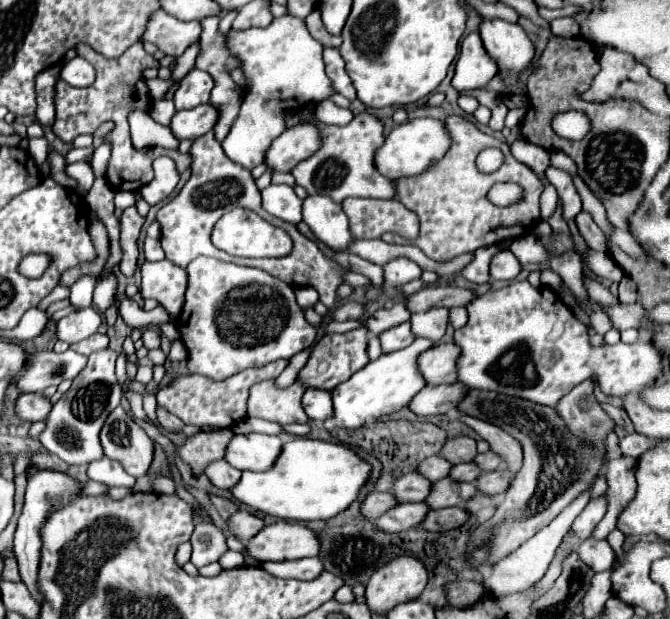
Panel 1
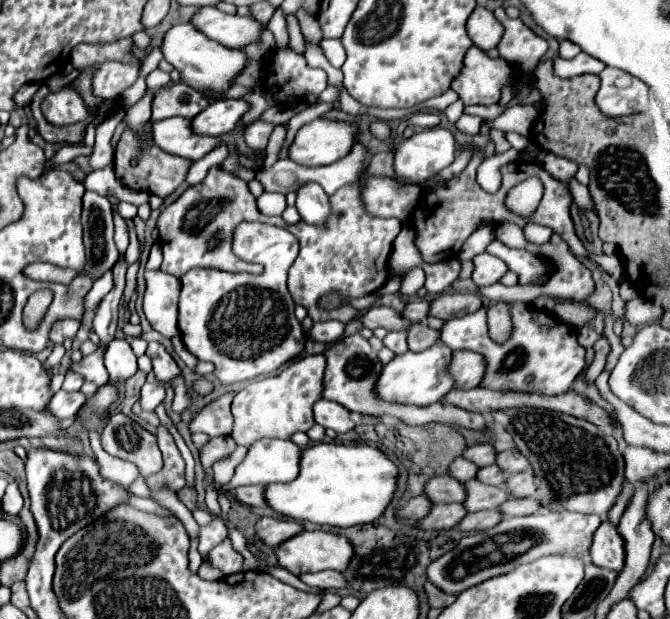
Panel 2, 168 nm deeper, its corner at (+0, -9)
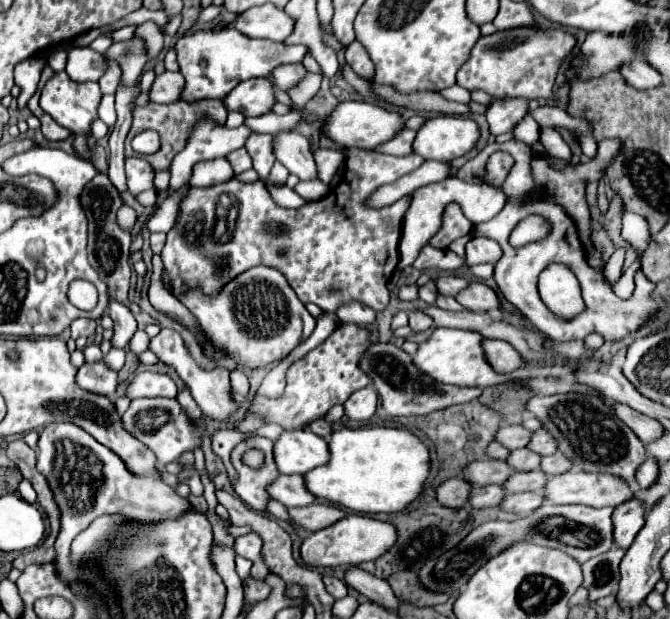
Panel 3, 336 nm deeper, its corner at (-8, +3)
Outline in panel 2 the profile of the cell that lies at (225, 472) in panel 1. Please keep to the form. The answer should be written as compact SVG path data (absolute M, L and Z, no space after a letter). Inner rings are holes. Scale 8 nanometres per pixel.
M256 484L256 486L240 486L236 488L236 498L242 504L248 506L258 506L258 508L266 508L266 500L264 500L264 486Z

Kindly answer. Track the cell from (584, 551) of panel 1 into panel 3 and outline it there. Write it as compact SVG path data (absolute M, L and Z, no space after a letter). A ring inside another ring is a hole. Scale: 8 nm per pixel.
M630 498L628 502L614 508L612 524L614 524L614 544L618 548L628 550L634 542L636 534L644 526L644 506L638 498Z

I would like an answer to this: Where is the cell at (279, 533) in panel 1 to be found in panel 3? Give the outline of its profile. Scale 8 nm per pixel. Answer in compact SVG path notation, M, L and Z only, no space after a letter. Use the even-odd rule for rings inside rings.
M350 514L350 516L344 516L342 520L334 522L328 528L308 534L302 540L300 554L302 554L302 560L312 568L316 568L316 566L342 566L338 562L362 564L362 562L376 560L378 556L382 556L392 546L392 540L396 540L396 530L392 528L392 524L382 522L382 520L374 520L374 518L362 516L362 514Z

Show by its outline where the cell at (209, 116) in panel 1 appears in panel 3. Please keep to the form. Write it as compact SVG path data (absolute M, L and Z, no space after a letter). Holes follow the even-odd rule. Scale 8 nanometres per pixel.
M252 78L244 84L238 84L222 102L228 112L240 112L248 118L270 112L276 98L272 84L266 78Z

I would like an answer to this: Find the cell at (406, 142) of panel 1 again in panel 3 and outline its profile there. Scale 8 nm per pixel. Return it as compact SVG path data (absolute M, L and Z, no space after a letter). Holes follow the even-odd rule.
M436 116L424 122L414 138L414 154L424 160L452 162L474 148L478 140L478 126L462 116Z

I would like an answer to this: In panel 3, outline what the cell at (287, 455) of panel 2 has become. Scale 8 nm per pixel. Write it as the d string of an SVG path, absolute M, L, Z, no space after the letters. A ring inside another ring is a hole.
M286 430L274 442L274 462L280 474L304 474L328 462L328 444L310 430Z

